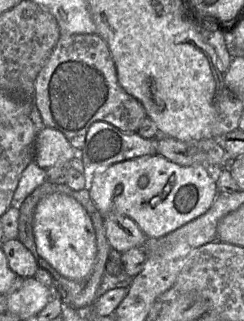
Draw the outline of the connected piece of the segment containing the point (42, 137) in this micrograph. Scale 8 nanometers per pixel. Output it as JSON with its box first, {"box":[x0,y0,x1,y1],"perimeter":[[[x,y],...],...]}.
{"box":[34,127,79,169],"perimeter":[[[42,127],[36,135],[34,162],[43,169],[68,167],[79,151],[71,146],[60,131]]]}

